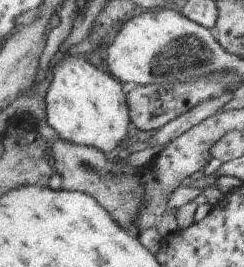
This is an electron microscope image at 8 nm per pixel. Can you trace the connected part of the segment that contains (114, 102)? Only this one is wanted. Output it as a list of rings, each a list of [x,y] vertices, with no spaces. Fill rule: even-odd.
[[[59,56],[55,57],[49,68],[53,71],[53,76],[46,90],[46,120],[52,127],[57,136],[62,140],[74,142],[74,144],[82,144],[82,146],[91,146],[98,148],[105,153],[111,153],[118,150],[129,137],[135,132],[133,129],[133,121],[131,120],[131,111],[129,104],[126,102],[126,94],[124,94],[124,86],[114,80],[109,74],[104,74],[96,61],[86,60],[84,56]]]

